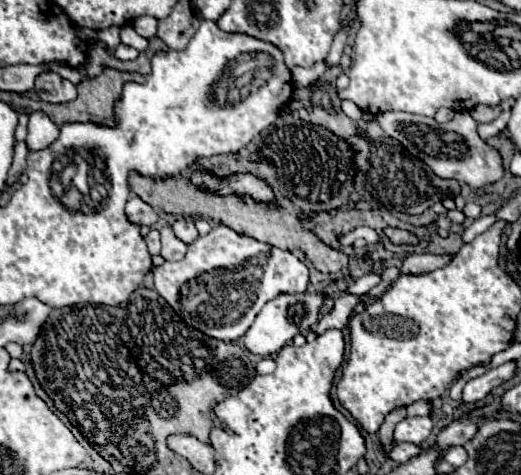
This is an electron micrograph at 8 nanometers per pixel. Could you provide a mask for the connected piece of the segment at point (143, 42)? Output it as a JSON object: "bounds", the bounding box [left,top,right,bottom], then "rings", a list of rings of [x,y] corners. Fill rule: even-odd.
{"bounds":[120,26,148,52],"rings":[[[124,26],[124,28],[120,30],[120,40],[122,40],[122,44],[136,48],[138,52],[142,52],[142,50],[148,48],[148,40],[142,38],[132,26]]]}

